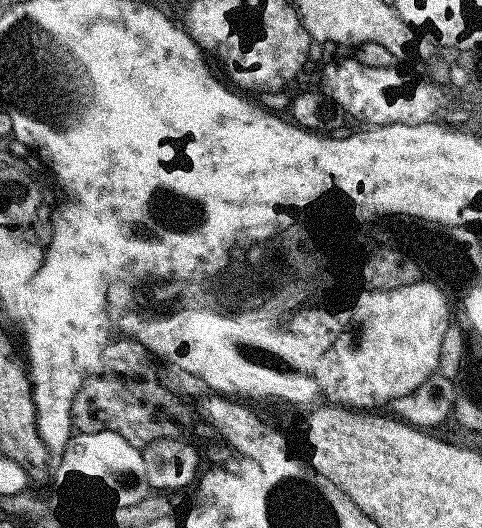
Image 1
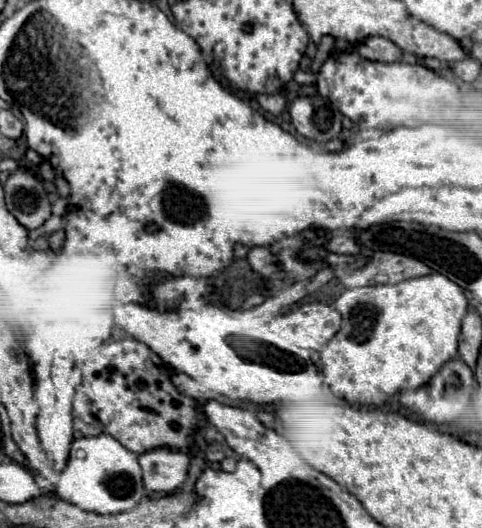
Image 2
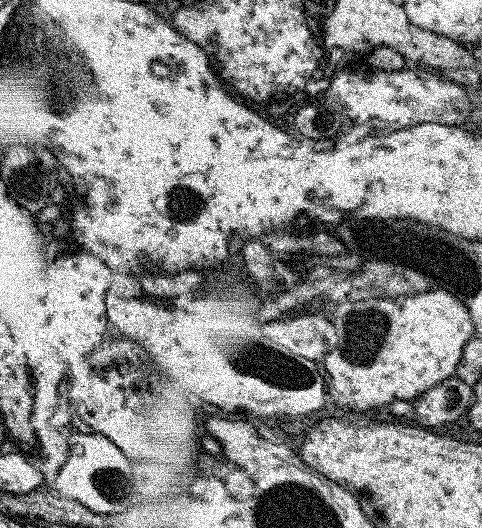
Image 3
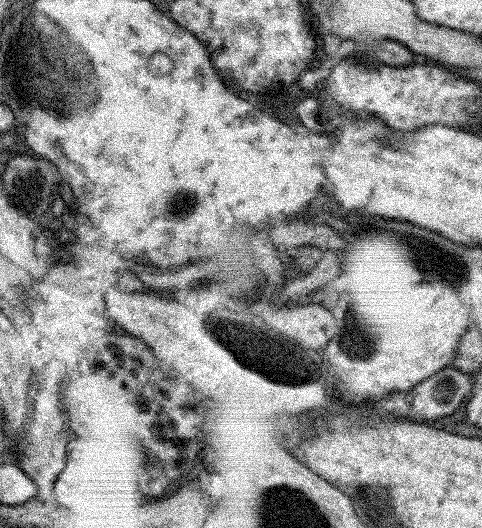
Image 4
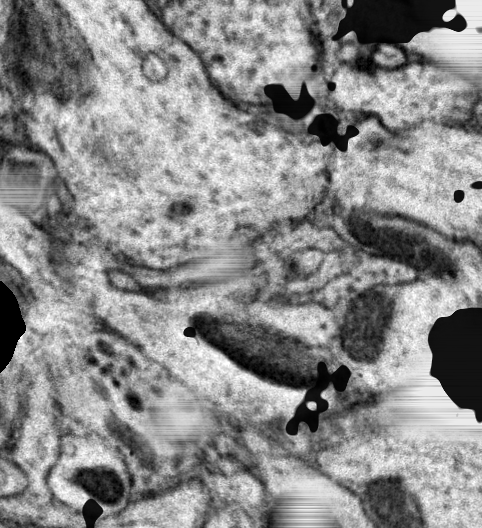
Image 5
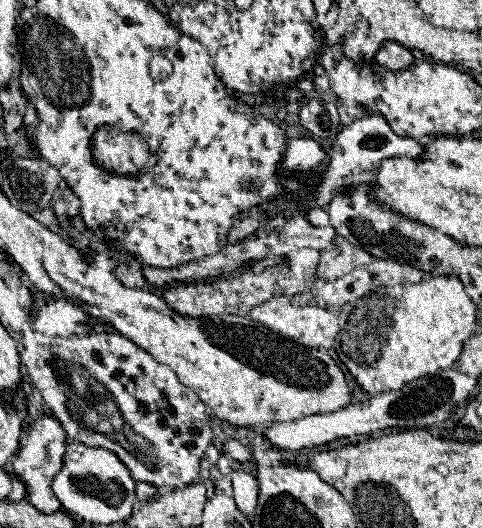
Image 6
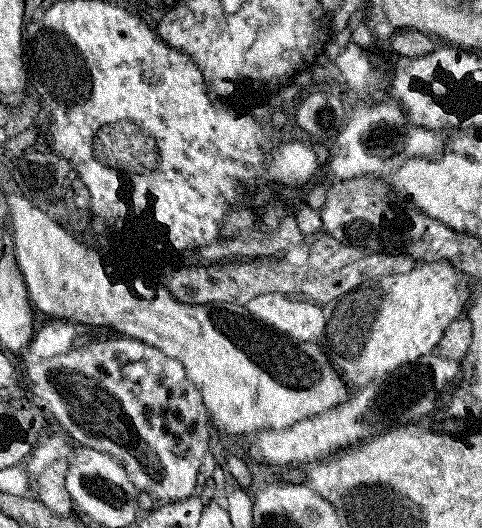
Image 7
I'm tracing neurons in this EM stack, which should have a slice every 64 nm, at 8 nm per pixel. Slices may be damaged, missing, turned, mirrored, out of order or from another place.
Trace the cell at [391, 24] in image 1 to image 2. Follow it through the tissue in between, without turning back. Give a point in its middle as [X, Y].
[337, 2]

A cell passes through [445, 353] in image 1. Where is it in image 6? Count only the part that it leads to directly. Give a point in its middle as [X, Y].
[476, 355]

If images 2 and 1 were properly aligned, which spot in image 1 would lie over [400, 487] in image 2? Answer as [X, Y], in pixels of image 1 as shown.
[389, 483]

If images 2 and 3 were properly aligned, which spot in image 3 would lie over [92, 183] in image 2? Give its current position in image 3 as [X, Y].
[91, 174]

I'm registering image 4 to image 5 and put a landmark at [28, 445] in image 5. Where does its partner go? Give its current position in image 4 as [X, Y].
[35, 452]

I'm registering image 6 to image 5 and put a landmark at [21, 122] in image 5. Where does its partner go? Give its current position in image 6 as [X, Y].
[23, 134]

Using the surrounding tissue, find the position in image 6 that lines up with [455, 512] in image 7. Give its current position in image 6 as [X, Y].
[457, 517]

